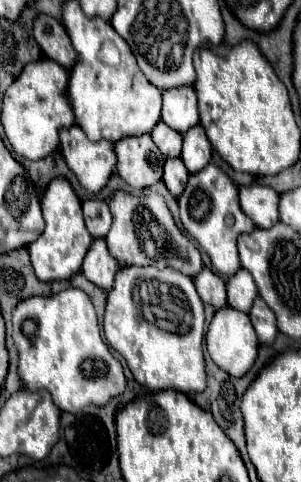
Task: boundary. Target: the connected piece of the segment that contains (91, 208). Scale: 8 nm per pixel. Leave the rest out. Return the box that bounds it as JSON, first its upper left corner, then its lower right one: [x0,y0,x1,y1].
[82,198,112,238]

